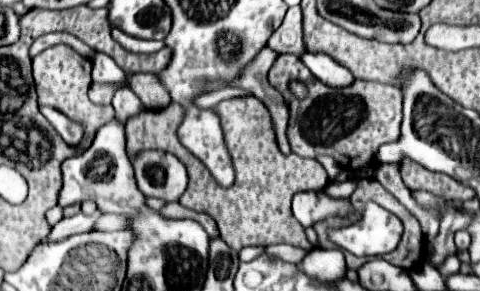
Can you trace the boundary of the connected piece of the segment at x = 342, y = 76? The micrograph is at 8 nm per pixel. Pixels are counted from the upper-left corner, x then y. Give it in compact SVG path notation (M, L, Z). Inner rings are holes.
M306 52L302 56L302 62L310 68L310 72L320 82L324 82L328 86L348 86L354 80L350 70L346 70L342 64L334 62L334 58L330 58L324 52Z

